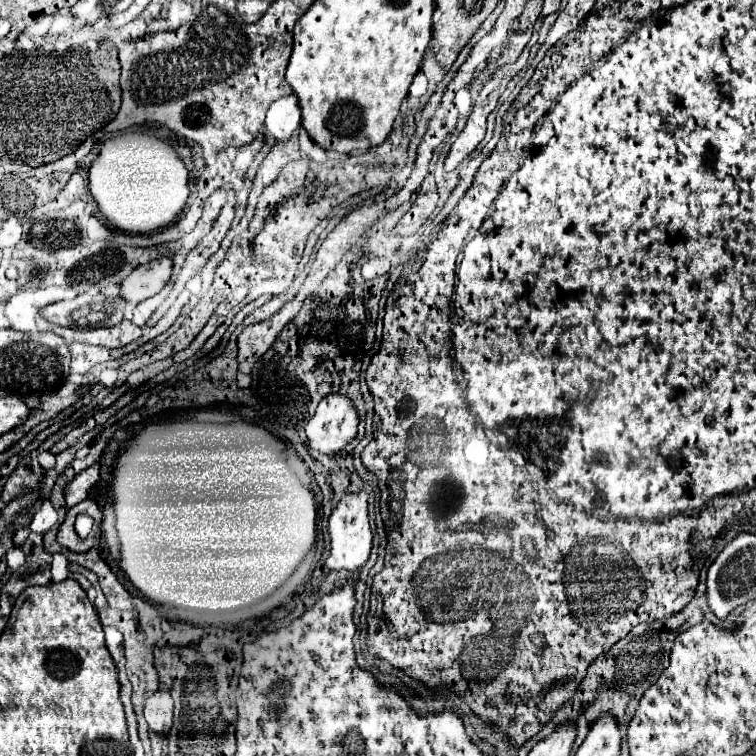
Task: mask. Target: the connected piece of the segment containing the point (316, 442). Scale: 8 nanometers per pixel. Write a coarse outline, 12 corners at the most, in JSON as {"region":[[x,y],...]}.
{"region":[[329,393],[305,425],[311,449],[335,457],[355,439],[349,395]]}

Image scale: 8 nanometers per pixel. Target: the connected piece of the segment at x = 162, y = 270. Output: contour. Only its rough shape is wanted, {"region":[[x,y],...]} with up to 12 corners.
{"region":[[167,257],[139,265],[121,281],[119,297],[141,303],[169,281]]}

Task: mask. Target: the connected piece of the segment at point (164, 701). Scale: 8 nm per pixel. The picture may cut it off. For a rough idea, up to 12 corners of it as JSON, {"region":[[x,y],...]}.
{"region":[[155,691],[143,709],[149,729],[165,735],[173,725],[169,691]]}

